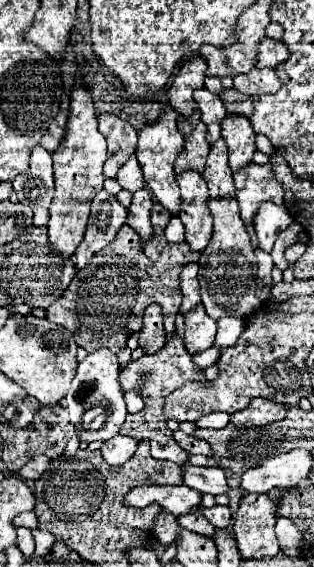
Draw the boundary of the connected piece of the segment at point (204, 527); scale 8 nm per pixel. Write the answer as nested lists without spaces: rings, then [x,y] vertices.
[[[196,509],[196,513],[186,513],[184,517],[176,517],[176,521],[180,523],[180,527],[200,533],[204,537],[212,537],[216,531],[216,527],[212,527],[210,521],[202,515],[202,509]]]

